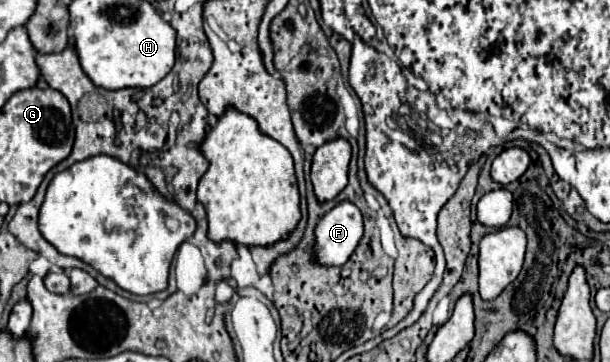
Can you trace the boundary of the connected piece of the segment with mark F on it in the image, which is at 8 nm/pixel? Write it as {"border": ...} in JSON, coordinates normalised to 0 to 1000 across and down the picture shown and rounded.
{"border":[[[575,555],[552,561],[516,627],[516,710],[530,732],[562,732],[595,655],[595,594]]]}

